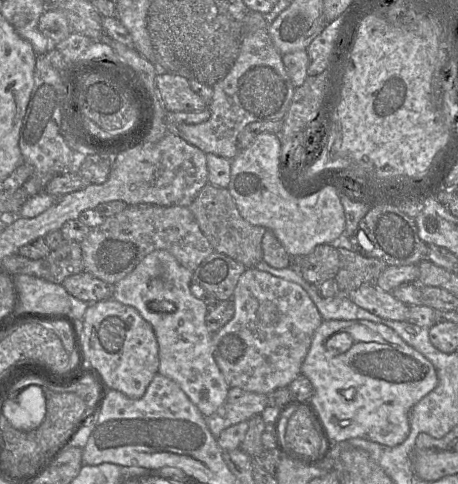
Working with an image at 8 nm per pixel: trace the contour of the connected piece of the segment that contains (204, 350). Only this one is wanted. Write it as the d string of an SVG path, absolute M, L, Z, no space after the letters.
M156 250L113 286L113 299L135 308L151 324L159 347L158 373L176 382L208 417L223 407L230 386L212 354L212 333L205 324L209 307L190 291L192 273L168 251Z

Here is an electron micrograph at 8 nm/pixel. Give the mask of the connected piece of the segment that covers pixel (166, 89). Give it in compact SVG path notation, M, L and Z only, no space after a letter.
M159 72L156 87L168 112L200 112L207 108L200 95L193 91L189 79L171 72Z

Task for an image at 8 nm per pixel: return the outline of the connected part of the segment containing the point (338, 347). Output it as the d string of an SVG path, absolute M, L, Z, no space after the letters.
M323 320L313 335L310 348L301 366L301 374L306 376L313 386L313 396L311 399L308 399L308 402L319 414L324 428L333 443L346 442L352 438L363 438L389 447L395 447L401 444L410 432L410 410L438 384L436 369L427 358L408 345L390 327L368 320Z

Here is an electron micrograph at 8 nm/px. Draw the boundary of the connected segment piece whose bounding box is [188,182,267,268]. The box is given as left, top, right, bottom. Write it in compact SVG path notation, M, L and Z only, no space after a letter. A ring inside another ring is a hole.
M208 182L188 209L214 251L229 256L246 268L255 267L262 260L262 238L267 229L254 226L242 218L228 188L217 187Z

